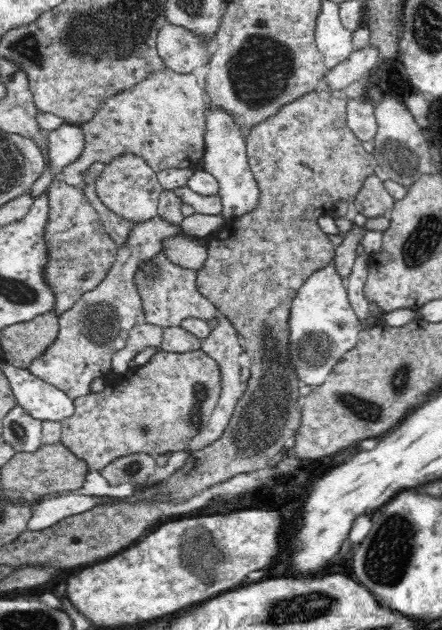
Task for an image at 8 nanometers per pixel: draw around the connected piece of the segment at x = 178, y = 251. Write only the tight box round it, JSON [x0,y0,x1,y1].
[162,232,208,272]

